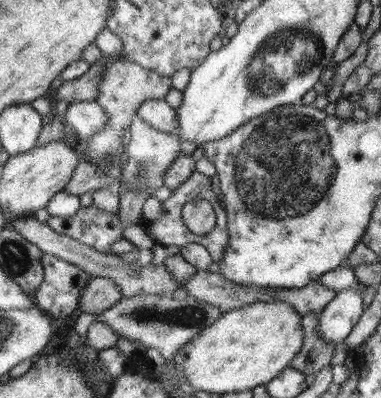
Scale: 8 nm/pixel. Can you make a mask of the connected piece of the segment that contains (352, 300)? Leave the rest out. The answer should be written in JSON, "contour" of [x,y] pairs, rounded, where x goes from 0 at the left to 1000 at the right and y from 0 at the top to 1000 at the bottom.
{"contour":[[[948,714],[882,731],[879,744],[853,766],[835,791],[835,832],[853,859],[882,864],[903,859],[921,827],[953,789]]]}

